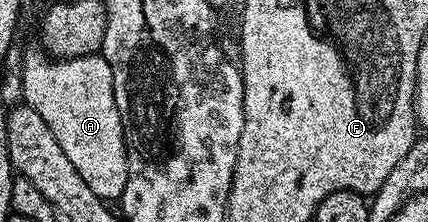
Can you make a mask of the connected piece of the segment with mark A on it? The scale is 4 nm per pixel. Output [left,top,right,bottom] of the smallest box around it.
[23,49,128,200]

